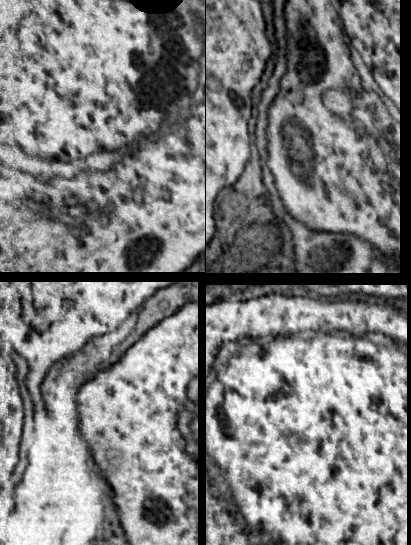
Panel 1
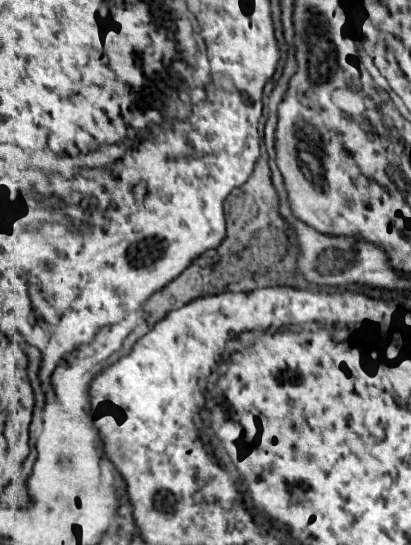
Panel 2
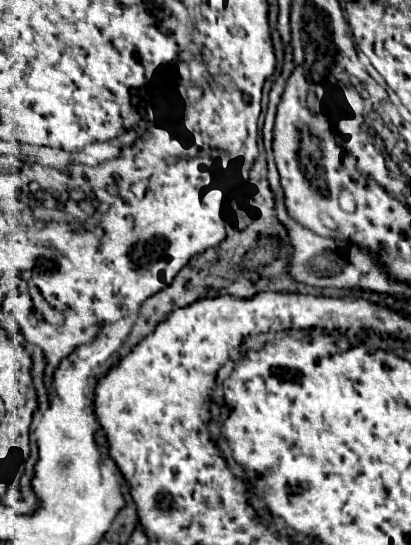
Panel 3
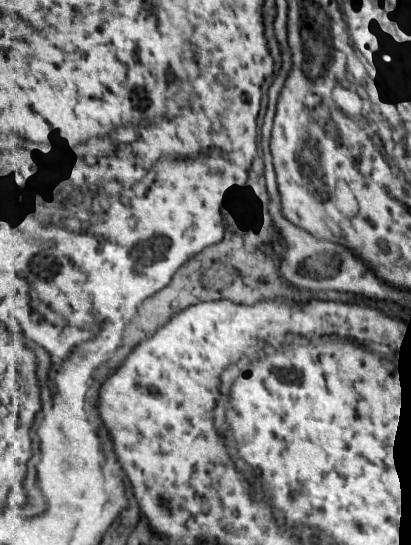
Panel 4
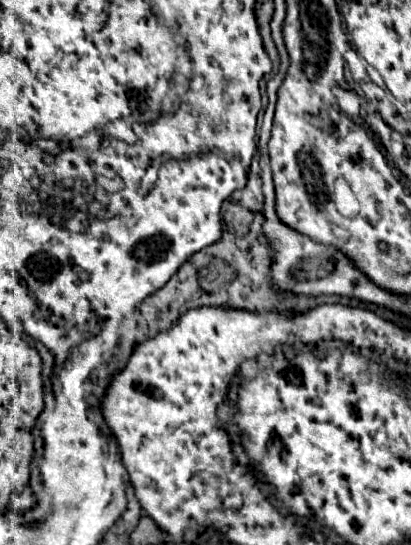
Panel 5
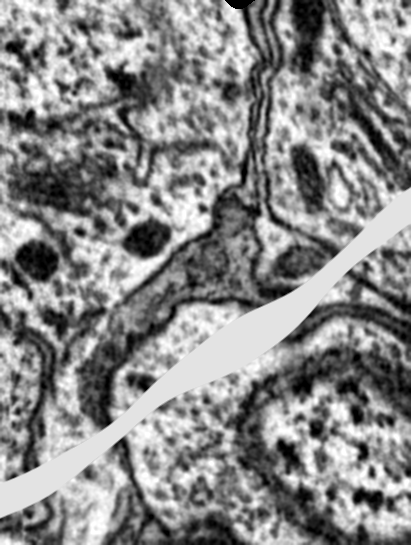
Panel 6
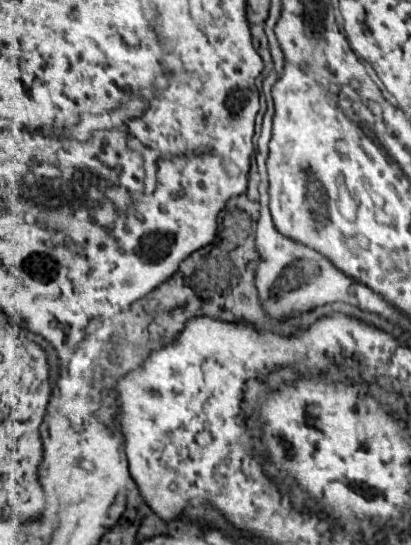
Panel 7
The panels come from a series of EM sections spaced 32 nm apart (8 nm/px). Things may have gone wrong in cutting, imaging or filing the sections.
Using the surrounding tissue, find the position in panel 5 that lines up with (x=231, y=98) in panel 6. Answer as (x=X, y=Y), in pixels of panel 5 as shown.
(x=236, y=106)

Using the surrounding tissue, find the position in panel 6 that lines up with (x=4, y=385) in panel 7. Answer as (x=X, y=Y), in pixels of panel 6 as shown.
(x=1, y=380)

